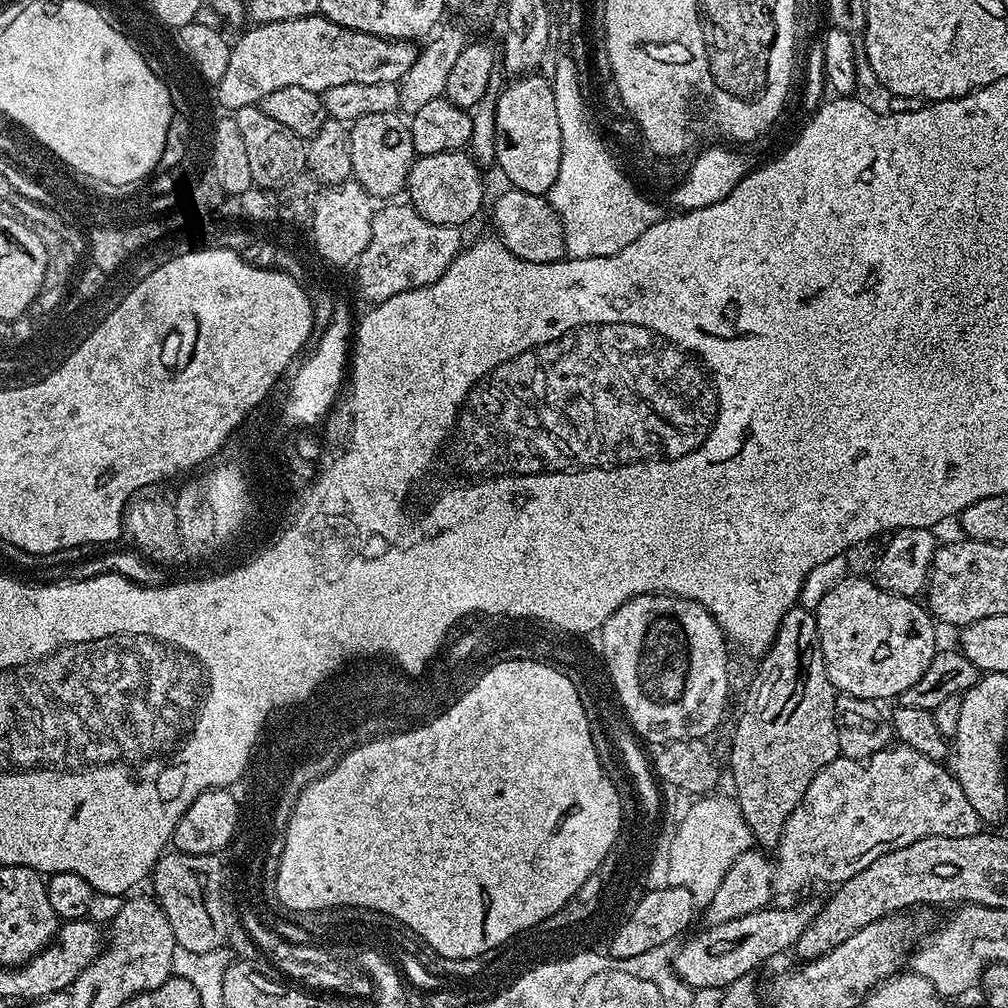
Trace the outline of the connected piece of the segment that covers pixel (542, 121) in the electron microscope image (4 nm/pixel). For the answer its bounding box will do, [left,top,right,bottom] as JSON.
[496,74,562,197]

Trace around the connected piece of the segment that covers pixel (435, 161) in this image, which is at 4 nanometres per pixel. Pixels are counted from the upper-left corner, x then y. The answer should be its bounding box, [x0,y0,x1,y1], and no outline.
[406,151,484,226]

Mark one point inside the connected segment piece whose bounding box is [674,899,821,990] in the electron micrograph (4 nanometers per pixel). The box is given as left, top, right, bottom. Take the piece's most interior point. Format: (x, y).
(712, 959)

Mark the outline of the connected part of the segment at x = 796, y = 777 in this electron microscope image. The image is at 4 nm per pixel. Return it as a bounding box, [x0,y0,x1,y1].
[732,606,840,850]

